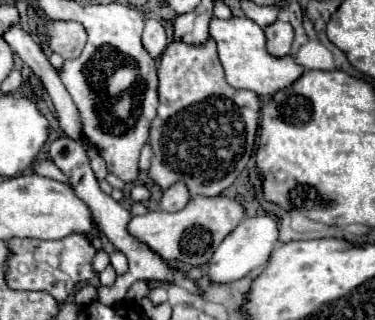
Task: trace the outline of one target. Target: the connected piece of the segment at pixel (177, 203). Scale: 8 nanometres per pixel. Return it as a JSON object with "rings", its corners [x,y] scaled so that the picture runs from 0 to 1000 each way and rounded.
{"rings":[[[469,566],[459,584],[448,584],[427,622],[427,653],[432,659],[480,659],[496,647],[507,628],[501,584],[485,566]]]}

